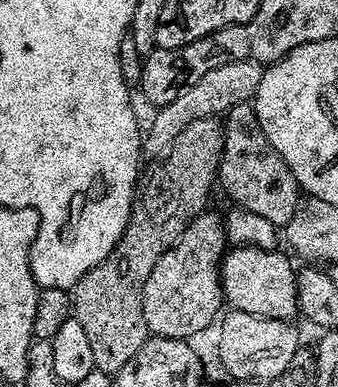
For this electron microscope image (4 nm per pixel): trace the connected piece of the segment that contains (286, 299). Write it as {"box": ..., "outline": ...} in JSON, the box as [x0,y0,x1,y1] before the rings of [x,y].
{"box":[220,247,298,320],"outline":[[[232,247],[220,265],[220,284],[224,290],[224,303],[233,311],[254,313],[258,317],[295,320],[298,315],[297,268],[277,249]]]}

